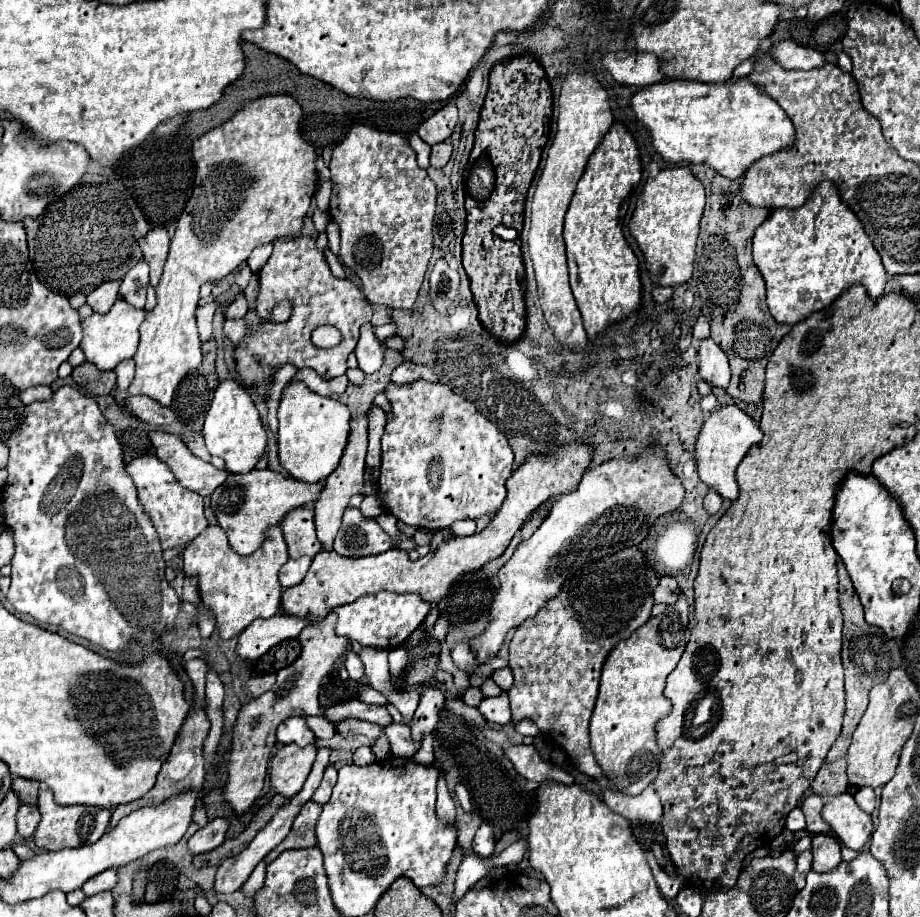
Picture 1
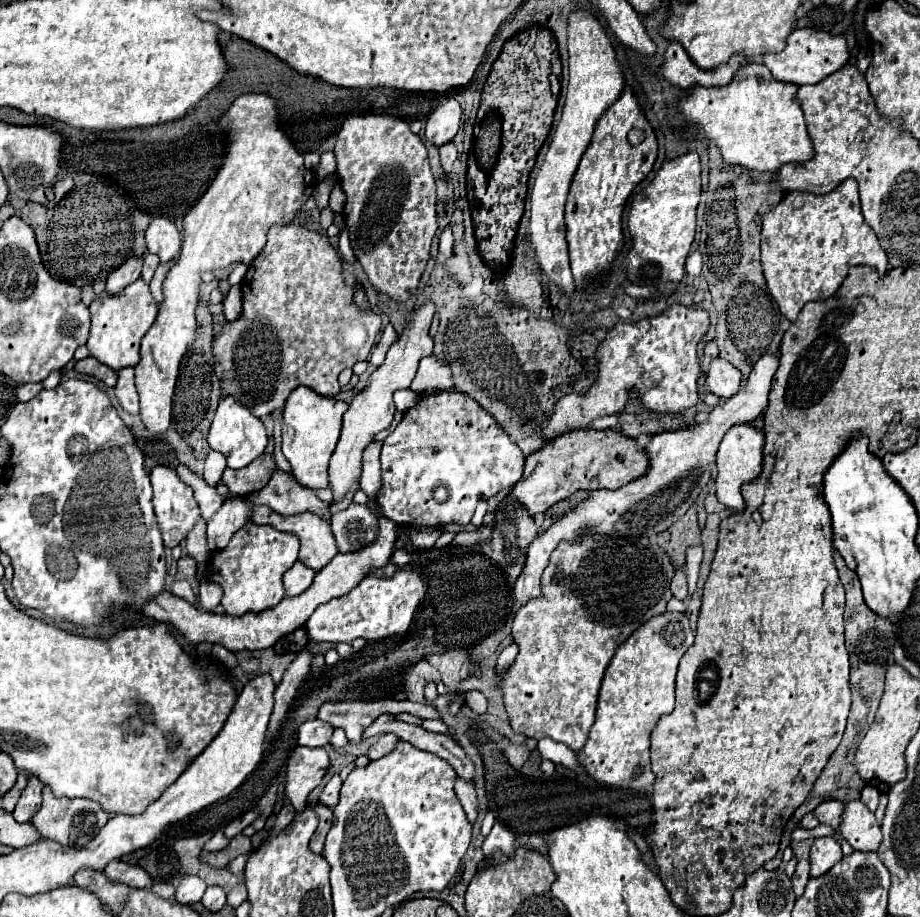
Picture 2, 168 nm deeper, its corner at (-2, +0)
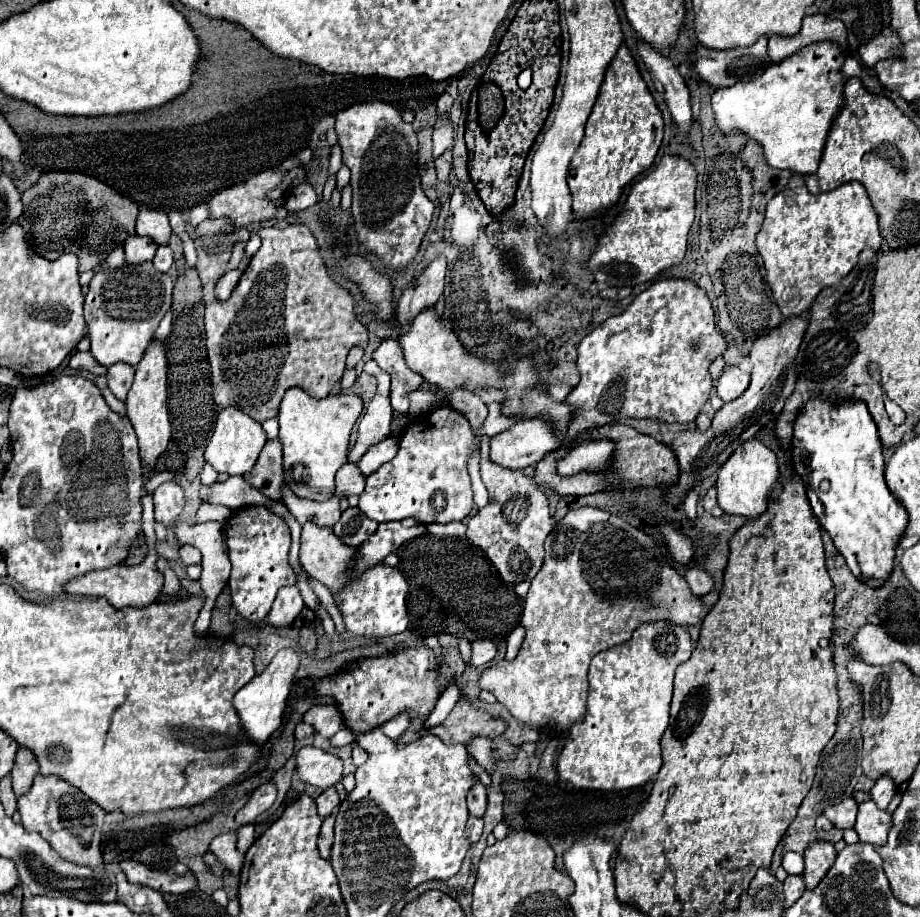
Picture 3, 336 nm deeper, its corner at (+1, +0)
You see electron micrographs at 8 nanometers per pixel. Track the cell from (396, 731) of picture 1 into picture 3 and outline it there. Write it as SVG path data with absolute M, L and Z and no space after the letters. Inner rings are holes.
M469 818L467 820L467 836L471 842L477 842L483 832L483 820L481 818Z

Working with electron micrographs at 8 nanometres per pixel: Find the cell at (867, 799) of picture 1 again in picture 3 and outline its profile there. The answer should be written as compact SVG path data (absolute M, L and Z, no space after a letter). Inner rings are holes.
M885 776L885 778L879 778L879 780L873 784L873 788L869 790L869 796L871 796L871 800L877 804L877 808L885 810L895 792L897 792L897 786L895 786L891 780L887 780L887 776Z

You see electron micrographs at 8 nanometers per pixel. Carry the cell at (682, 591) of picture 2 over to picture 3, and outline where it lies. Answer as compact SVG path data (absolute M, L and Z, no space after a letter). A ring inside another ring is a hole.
M695 566L689 568L683 578L685 578L685 582L689 584L689 588L691 588L691 592L695 596L703 596L703 594L707 594L713 588L711 576L705 570L701 570L701 568L695 568Z

